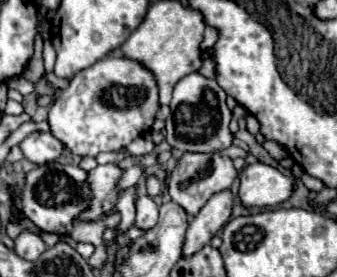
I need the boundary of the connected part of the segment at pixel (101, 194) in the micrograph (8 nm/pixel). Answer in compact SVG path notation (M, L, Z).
M98 165L96 169L88 171L88 183L92 189L92 203L90 209L82 213L84 221L94 221L106 211L114 211L114 203L118 199L116 181L120 179L122 171L116 165Z

